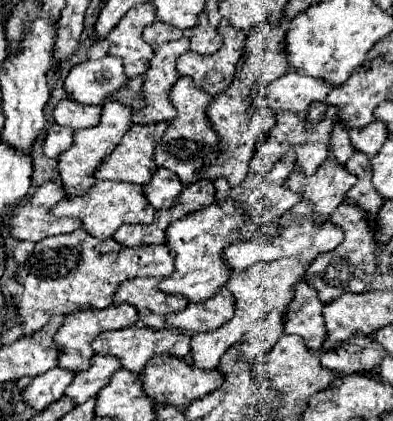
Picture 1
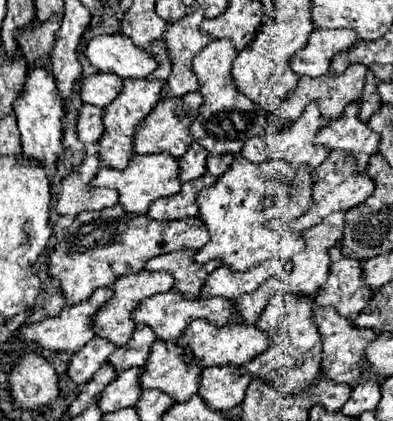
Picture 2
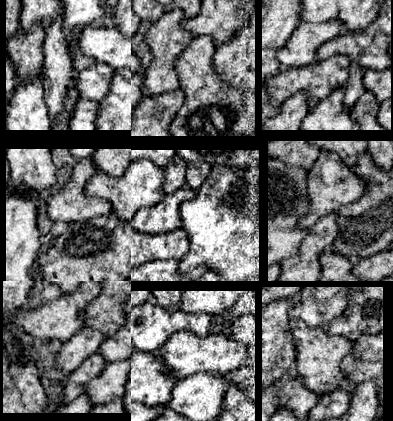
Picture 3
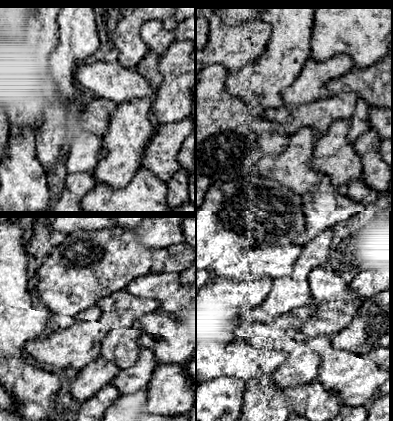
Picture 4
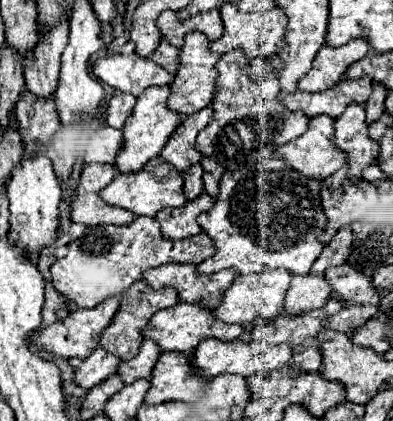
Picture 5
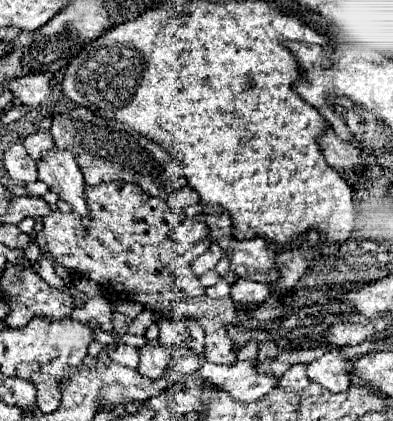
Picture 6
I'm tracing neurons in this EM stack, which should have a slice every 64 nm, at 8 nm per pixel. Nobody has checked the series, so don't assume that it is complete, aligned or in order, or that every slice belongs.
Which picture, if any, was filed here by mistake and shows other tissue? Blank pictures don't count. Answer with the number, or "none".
6

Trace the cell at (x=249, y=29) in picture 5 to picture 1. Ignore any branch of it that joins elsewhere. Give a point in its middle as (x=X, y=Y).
(x=213, y=73)

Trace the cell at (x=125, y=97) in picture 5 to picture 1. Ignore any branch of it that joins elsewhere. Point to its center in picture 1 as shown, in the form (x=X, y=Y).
(x=76, y=116)

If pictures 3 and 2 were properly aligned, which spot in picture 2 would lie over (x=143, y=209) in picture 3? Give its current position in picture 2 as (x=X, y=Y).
(x=168, y=196)

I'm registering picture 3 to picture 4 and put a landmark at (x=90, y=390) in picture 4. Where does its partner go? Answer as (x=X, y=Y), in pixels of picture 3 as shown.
(x=86, y=357)

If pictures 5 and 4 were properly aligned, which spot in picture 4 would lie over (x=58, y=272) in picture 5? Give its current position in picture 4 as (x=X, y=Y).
(x=47, y=278)

